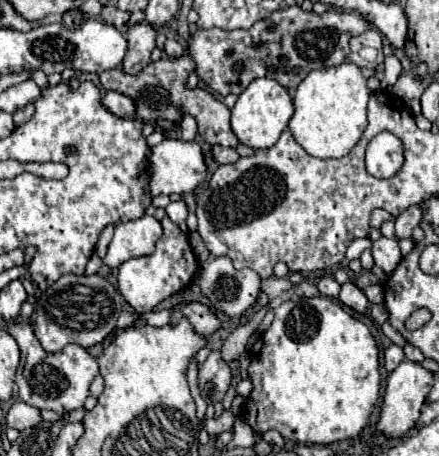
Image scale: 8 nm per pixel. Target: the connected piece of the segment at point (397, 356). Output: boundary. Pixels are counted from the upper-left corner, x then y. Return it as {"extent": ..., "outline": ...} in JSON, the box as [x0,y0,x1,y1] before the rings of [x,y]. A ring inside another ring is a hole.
{"extent":[384,343,406,373],"outline":[[[392,343],[392,345],[384,351],[384,369],[390,373],[390,371],[394,371],[404,359],[406,359],[406,357],[404,357],[402,347],[398,347],[398,345]]]}

